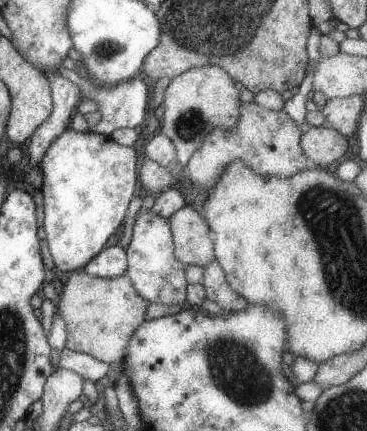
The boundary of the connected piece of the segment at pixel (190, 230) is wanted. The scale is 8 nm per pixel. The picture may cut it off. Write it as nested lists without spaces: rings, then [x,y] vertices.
[[[191,205],[168,218],[175,246],[175,258],[185,265],[205,268],[216,259],[216,236],[208,221]]]

